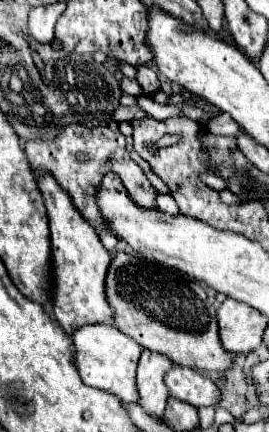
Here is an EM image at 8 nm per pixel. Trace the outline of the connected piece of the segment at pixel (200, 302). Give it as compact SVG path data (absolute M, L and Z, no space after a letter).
M118 251L106 277L106 297L114 309L112 323L144 349L162 353L176 365L226 371L232 363L232 355L224 353L220 345L216 307L210 303L200 283L192 281L190 285L188 281L192 279L176 269Z

